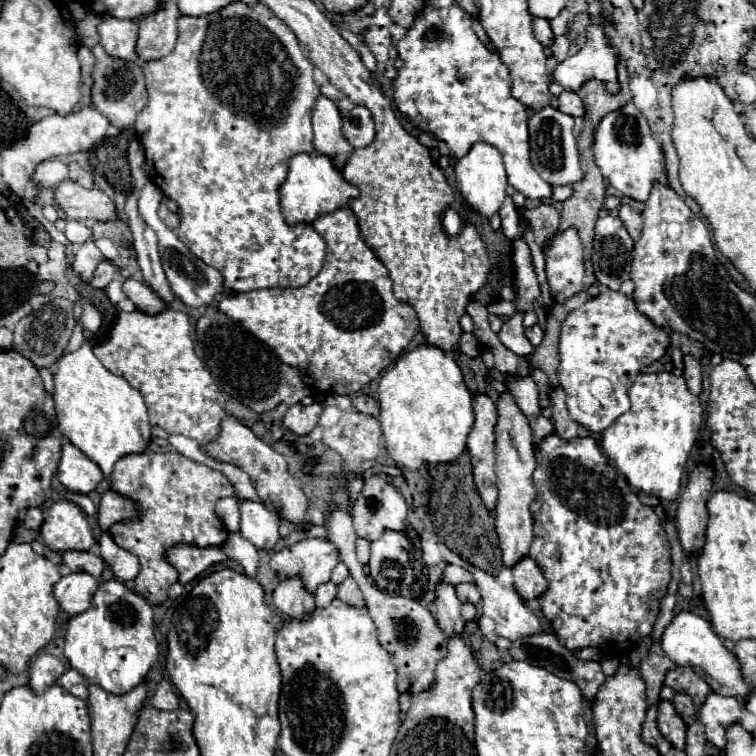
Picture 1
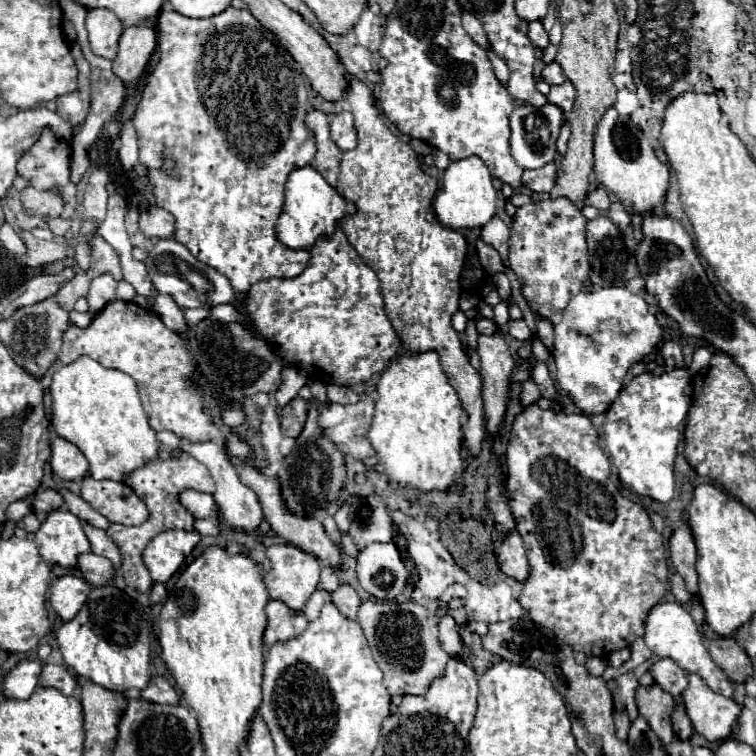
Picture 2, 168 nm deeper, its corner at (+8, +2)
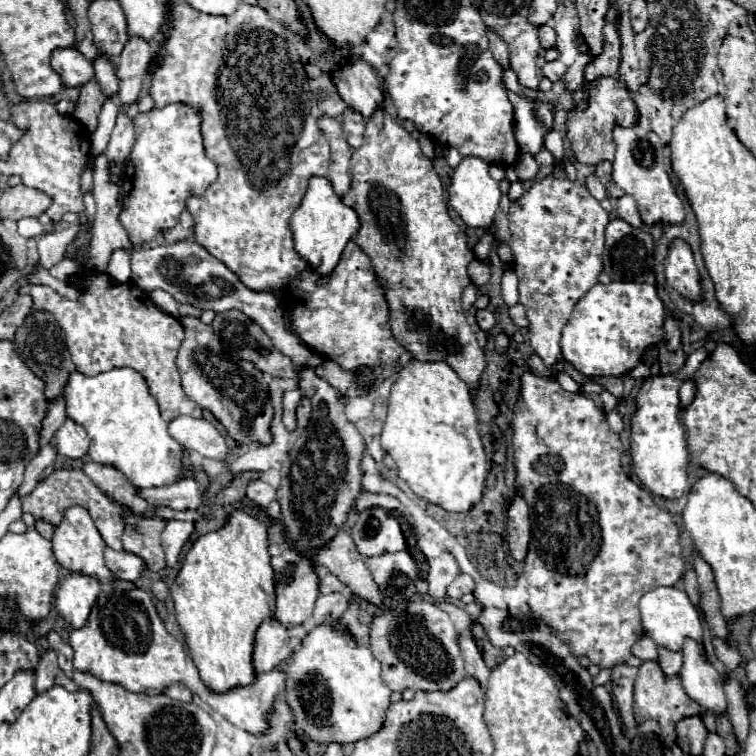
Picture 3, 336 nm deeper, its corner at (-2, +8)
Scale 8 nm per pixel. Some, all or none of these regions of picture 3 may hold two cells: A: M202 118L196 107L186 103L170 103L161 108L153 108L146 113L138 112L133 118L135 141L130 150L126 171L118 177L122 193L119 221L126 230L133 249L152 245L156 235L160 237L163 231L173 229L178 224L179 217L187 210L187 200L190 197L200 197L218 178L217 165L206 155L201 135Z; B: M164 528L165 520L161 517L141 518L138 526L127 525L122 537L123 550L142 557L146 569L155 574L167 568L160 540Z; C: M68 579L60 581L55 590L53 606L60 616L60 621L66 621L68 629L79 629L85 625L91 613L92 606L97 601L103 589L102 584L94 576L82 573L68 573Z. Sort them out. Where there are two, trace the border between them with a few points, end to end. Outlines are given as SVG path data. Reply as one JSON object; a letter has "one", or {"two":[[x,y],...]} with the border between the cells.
{"A":"one","B":"one","C":"one"}

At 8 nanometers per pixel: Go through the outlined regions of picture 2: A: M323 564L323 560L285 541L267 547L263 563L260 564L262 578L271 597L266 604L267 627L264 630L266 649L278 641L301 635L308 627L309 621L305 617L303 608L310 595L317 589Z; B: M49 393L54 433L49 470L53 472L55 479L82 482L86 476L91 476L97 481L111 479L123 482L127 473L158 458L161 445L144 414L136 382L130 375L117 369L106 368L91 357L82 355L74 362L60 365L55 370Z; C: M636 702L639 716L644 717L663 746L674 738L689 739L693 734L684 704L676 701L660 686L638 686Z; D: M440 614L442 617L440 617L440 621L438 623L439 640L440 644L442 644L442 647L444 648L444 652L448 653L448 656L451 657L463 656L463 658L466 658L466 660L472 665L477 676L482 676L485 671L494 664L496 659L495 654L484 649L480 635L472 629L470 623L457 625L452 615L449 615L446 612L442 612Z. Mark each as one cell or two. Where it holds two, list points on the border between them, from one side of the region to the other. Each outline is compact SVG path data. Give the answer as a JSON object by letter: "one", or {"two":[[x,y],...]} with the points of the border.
{"A":{"two":[[271,598],[281,600],[292,608],[302,610]]},"B":{"two":[[54,435],[56,434],[69,440],[82,453],[88,463],[89,475]]},"C":{"two":[[676,701],[670,713],[670,722],[676,737]]},"D":{"two":[[459,625],[458,633],[462,644],[462,655]]}}

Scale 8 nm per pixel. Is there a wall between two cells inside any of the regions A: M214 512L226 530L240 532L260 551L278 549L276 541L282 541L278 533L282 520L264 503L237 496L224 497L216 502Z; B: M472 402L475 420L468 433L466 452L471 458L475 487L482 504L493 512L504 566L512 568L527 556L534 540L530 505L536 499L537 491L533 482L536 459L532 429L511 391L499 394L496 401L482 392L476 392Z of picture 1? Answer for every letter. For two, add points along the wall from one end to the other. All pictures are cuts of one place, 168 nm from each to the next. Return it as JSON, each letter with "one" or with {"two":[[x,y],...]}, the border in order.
{"A":{"two":[[238,498],[239,515],[239,531]]},"B":{"two":[[496,401],[494,472],[497,496],[493,511]]}}

